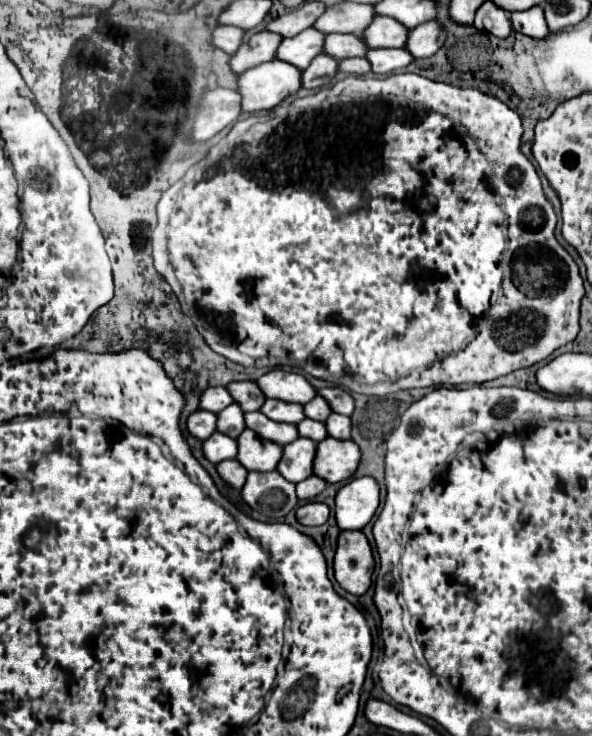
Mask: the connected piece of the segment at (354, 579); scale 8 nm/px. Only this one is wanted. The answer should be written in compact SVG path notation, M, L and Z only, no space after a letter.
M340 531L334 555L334 577L342 589L362 595L372 583L374 555L362 531Z

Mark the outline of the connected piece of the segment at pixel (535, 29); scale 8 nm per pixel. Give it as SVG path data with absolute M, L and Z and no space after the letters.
M534 5L526 11L512 13L512 27L514 27L514 31L524 33L524 35L534 37L534 39L544 39L550 35L548 23L544 19L544 11L538 5Z

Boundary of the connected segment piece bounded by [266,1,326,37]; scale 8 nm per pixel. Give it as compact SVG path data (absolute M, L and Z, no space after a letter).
M308 1L300 7L296 7L294 11L282 15L282 17L276 17L266 29L268 31L274 31L274 33L280 33L282 37L294 37L298 35L300 31L312 27L312 23L326 11L326 5L320 3L320 1Z

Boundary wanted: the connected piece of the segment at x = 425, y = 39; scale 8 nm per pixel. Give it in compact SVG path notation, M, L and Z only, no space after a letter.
M428 21L416 29L410 29L406 49L414 57L432 57L434 53L440 51L442 45L444 45L444 29L440 27L438 21Z

